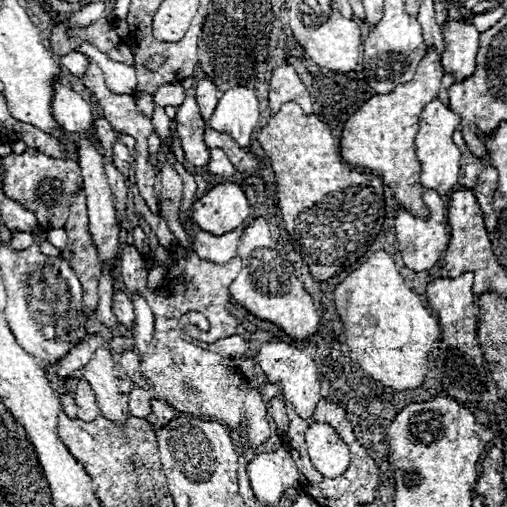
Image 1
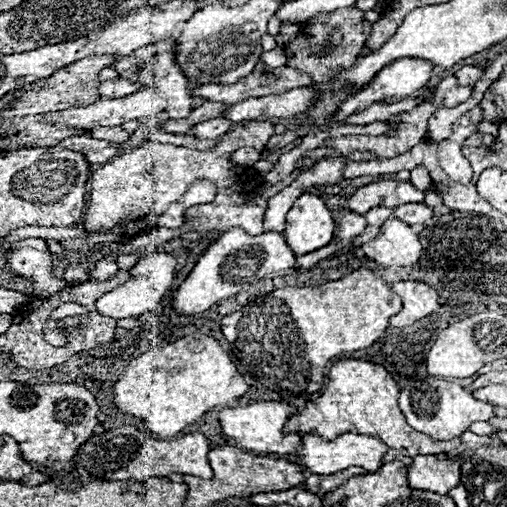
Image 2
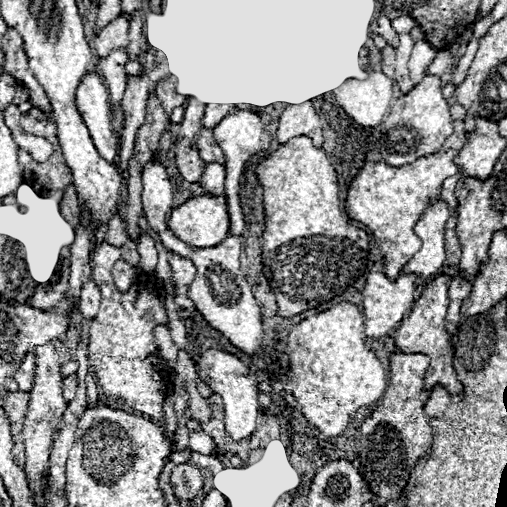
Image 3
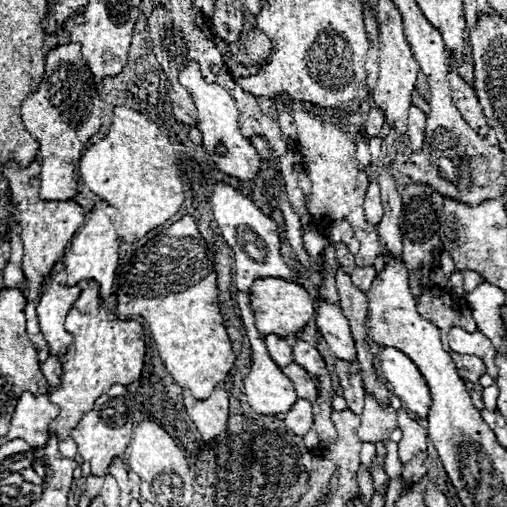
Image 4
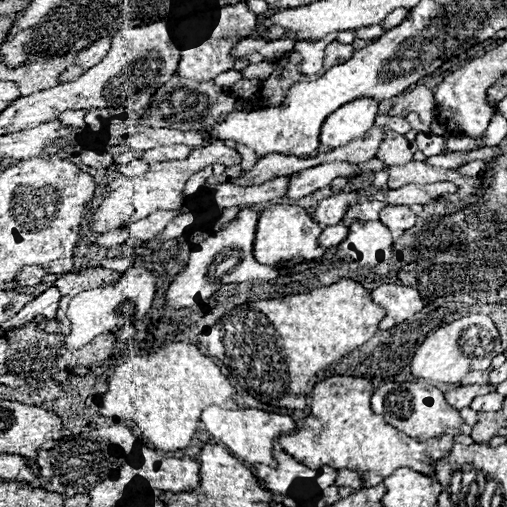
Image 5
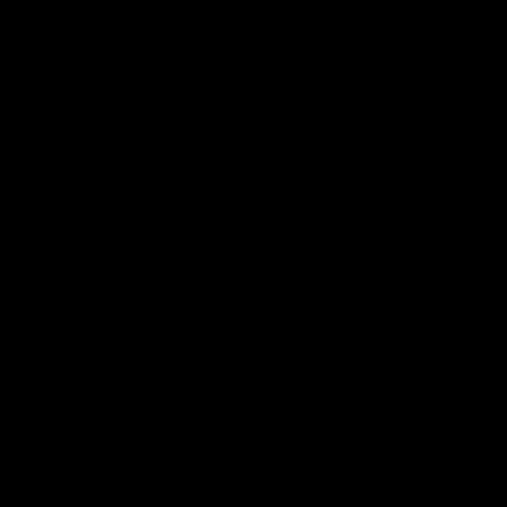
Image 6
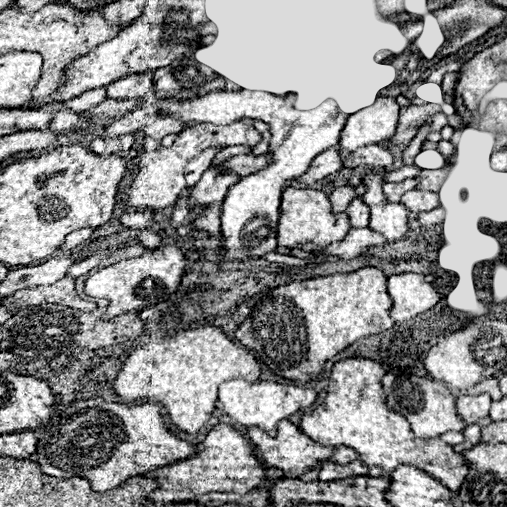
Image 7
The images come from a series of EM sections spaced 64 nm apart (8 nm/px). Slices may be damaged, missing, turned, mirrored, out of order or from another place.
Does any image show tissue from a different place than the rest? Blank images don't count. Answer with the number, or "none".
none

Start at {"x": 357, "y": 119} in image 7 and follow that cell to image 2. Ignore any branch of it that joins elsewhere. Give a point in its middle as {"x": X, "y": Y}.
{"x": 404, "y": 77}

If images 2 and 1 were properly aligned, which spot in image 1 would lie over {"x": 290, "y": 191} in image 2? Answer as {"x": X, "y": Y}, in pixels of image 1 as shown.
{"x": 192, "y": 234}

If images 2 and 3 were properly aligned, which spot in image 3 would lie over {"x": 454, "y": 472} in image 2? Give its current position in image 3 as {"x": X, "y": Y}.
{"x": 486, "y": 124}

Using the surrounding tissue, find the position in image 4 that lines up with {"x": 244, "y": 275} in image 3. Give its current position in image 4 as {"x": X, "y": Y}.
{"x": 230, "y": 251}

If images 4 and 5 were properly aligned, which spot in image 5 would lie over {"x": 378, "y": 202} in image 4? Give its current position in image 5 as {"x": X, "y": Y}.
{"x": 173, "y": 149}

